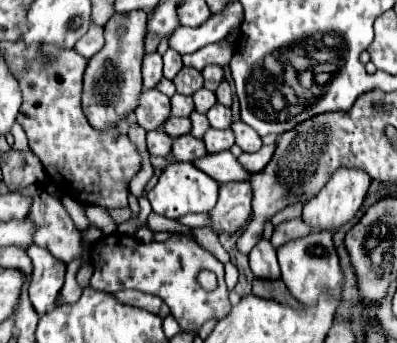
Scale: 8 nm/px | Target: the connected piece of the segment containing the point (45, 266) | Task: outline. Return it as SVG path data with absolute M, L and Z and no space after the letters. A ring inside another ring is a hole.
M31 246L27 250L33 262L33 274L29 284L29 298L37 314L45 314L55 308L55 300L63 288L65 280L65 264L57 260L49 250Z

